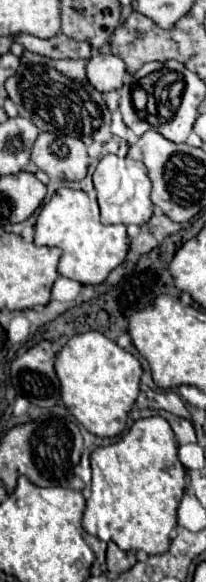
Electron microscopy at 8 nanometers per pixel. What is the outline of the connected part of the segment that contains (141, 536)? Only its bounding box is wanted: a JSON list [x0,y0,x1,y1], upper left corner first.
[82,417,186,555]

